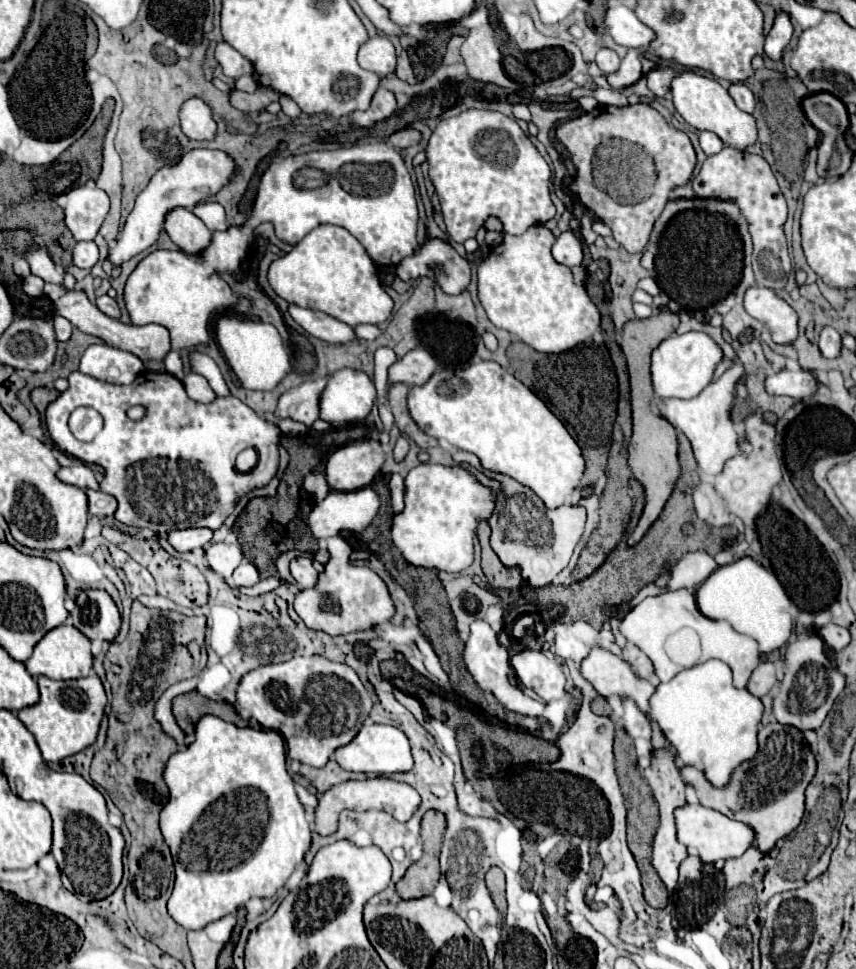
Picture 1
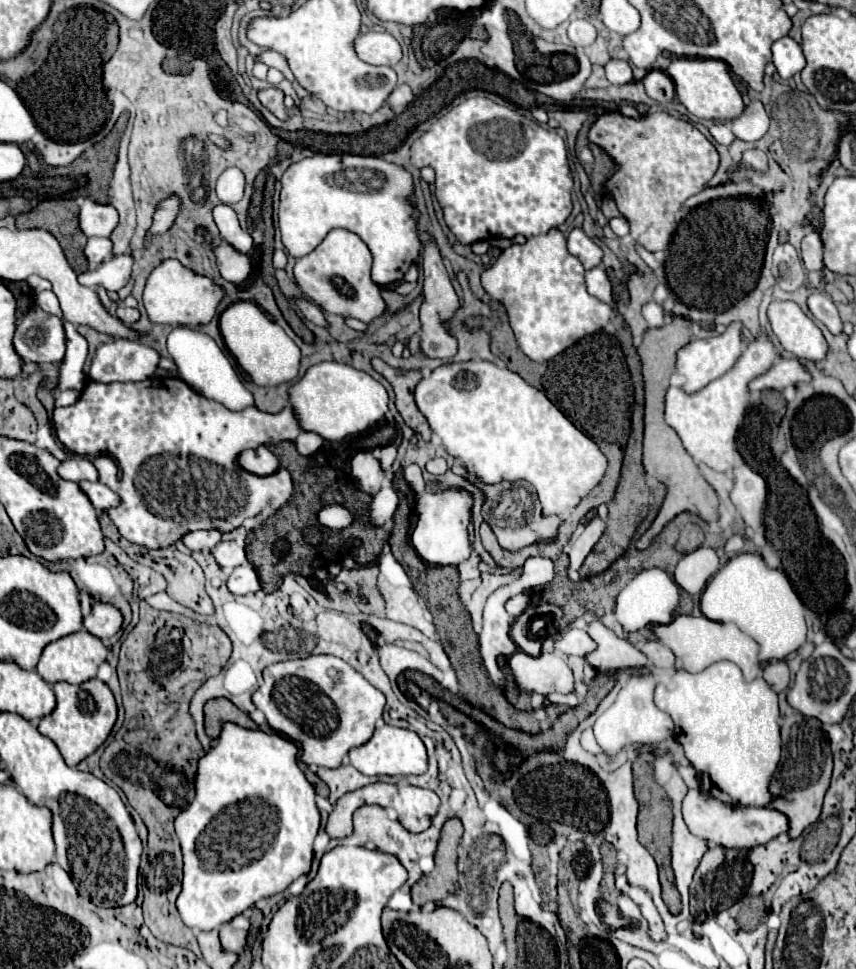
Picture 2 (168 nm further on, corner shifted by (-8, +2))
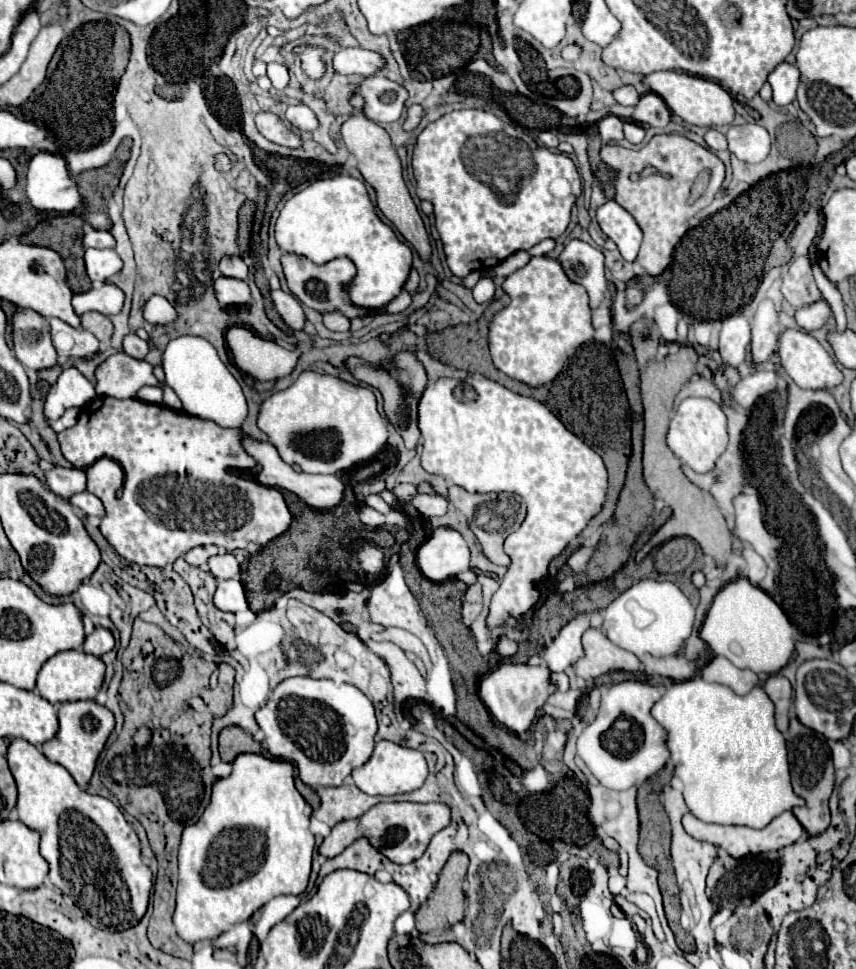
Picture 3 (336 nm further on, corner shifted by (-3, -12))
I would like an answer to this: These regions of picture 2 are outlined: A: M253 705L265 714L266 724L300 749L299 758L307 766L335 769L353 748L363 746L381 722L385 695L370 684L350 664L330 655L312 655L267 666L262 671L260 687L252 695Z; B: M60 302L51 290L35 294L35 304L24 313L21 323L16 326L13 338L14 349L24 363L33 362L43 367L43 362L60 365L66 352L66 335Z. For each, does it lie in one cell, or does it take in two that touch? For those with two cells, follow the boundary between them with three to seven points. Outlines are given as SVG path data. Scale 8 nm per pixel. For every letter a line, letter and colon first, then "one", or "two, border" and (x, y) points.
A: one
B: two, border (35, 304), (43, 310), (57, 315), (62, 320)

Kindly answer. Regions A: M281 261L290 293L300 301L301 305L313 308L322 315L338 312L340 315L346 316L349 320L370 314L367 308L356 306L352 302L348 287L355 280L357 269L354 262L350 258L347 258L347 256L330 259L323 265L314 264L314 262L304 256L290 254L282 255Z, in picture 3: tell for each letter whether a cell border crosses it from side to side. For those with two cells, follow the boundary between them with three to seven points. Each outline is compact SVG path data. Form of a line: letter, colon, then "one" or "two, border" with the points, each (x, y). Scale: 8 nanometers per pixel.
A: one

